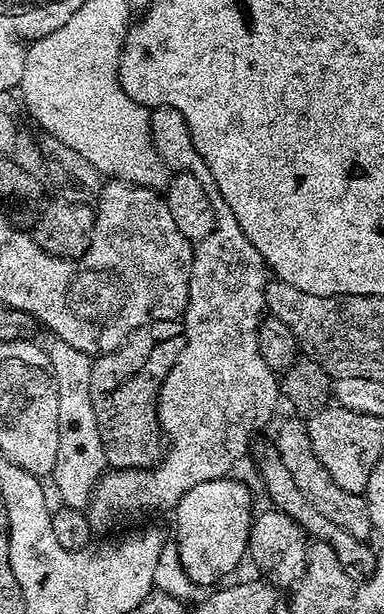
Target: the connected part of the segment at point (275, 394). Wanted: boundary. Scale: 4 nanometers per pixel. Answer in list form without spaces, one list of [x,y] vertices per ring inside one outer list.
[[[222,203],[217,206],[214,229],[195,244],[192,252],[188,308],[182,316],[184,348],[182,353],[178,353],[178,361],[174,361],[170,373],[166,373],[166,381],[162,381],[156,405],[166,450],[160,462],[151,469],[112,469],[100,476],[86,508],[93,532],[115,532],[125,526],[123,523],[128,515],[175,508],[176,502],[190,493],[194,485],[225,478],[231,472],[234,461],[249,454],[254,439],[252,434],[271,421],[276,402],[279,404],[282,399],[277,372],[262,361],[262,353],[258,349],[258,329],[266,314],[264,291],[269,282],[268,264],[258,249],[250,245],[250,237],[242,233],[242,225],[238,225],[238,217],[230,213],[230,205]]]

